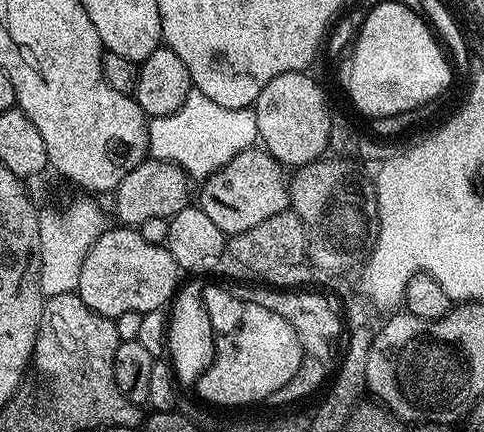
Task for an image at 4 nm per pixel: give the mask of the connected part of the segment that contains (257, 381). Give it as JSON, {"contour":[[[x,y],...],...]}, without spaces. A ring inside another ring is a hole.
{"contour":[[[209,283],[201,295],[213,328],[214,357],[209,369],[196,381],[195,390],[213,405],[265,403],[299,369],[303,354],[295,327],[283,315],[275,315],[275,311],[267,311],[259,303],[247,303],[232,288]]]}

